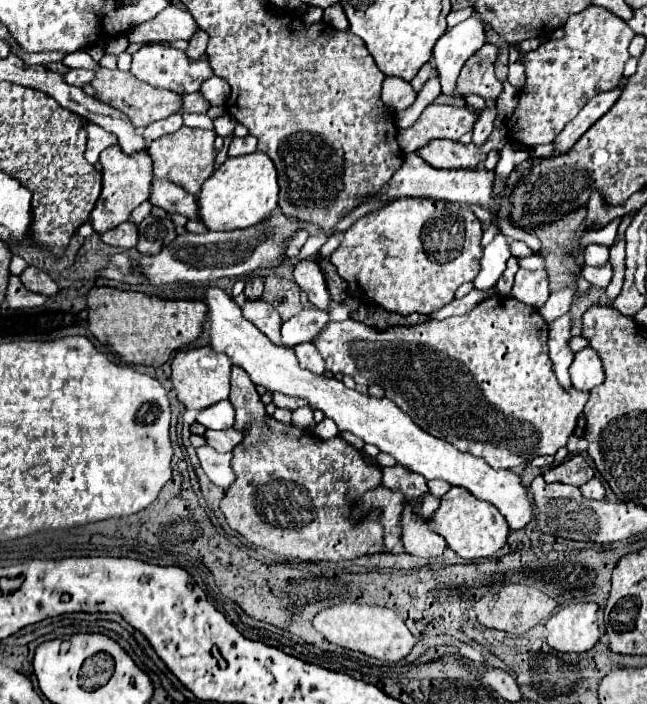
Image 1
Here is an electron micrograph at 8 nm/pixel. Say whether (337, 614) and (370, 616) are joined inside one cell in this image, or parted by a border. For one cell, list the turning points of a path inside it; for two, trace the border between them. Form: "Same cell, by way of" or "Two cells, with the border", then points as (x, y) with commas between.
Same cell, by way of (353, 614)

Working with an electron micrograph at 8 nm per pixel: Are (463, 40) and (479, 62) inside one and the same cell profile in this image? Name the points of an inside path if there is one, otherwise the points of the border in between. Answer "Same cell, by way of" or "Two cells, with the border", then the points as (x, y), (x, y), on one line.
Two cells, with the border (456, 95), (456, 81), (460, 71), (464, 68), (466, 61), (474, 53), (480, 52), (481, 48), (487, 43)

